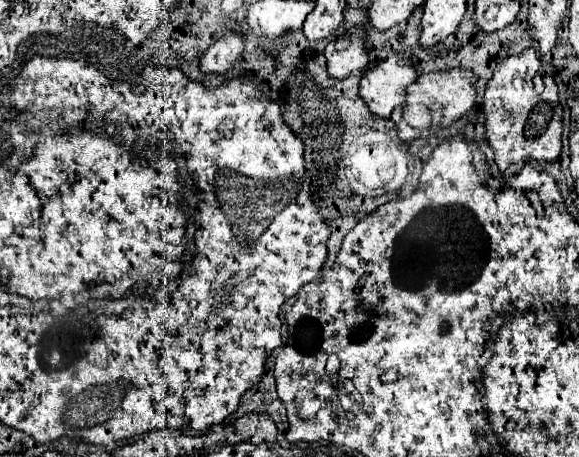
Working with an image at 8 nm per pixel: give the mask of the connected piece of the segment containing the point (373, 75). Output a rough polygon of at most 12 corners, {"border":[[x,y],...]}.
{"border":[[392,53],[360,79],[370,113],[388,119],[418,73]]}

